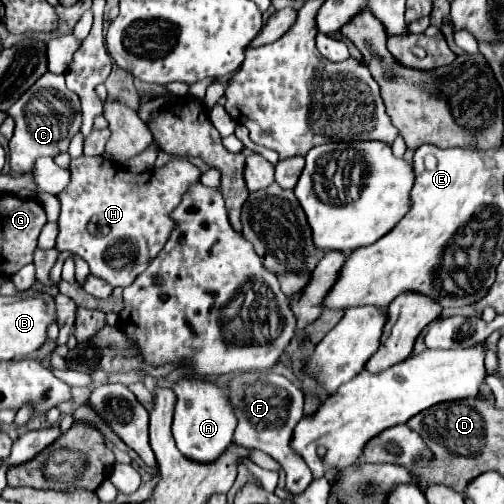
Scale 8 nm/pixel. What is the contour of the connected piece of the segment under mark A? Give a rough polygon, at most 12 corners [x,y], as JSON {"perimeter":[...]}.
{"perimeter":[[179,380],[173,438],[185,458],[215,462],[237,426],[227,388]]}

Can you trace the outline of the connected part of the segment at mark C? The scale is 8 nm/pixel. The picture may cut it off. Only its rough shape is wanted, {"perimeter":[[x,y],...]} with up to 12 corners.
{"perimeter":[[45,72],[9,110],[9,166],[69,150],[81,102]]}

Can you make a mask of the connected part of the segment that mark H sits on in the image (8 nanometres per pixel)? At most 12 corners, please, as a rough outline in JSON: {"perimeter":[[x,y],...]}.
{"perimeter":[[81,156],[55,248],[129,286],[201,172]]}

